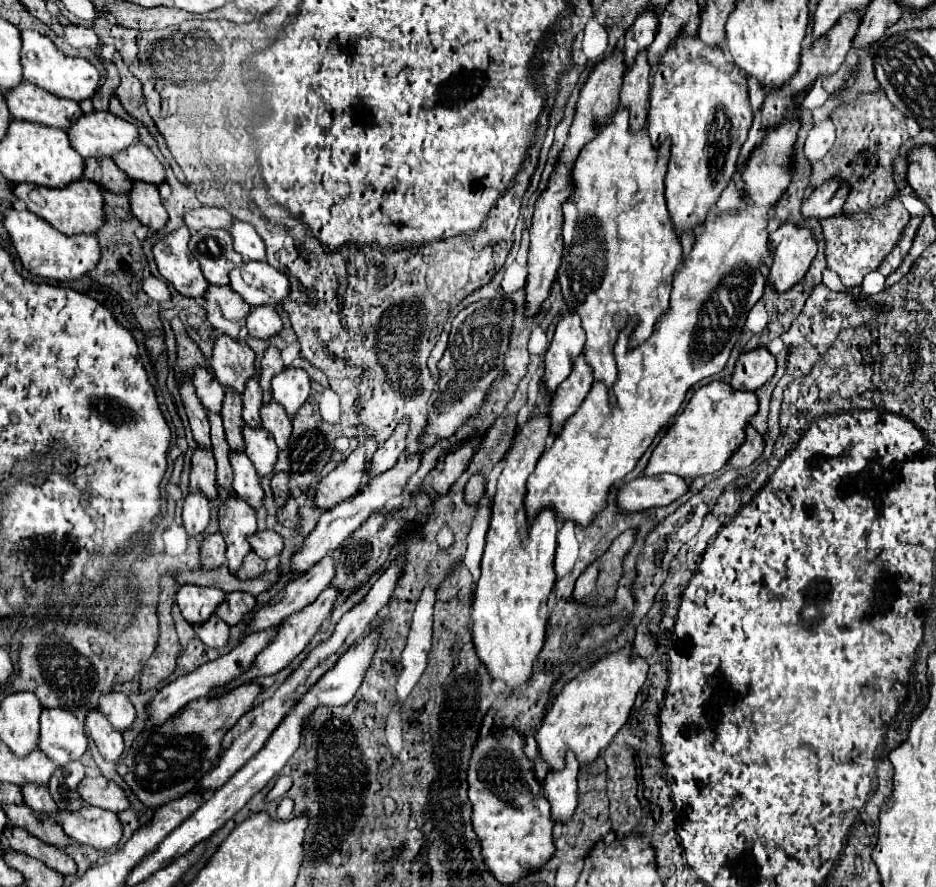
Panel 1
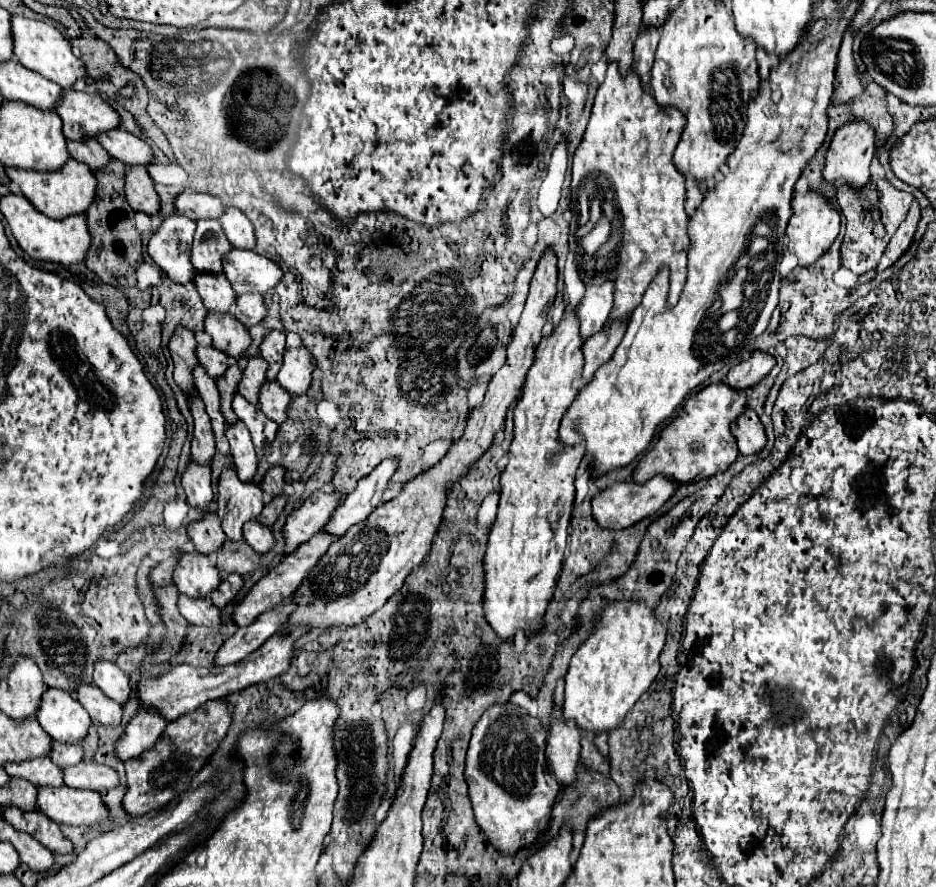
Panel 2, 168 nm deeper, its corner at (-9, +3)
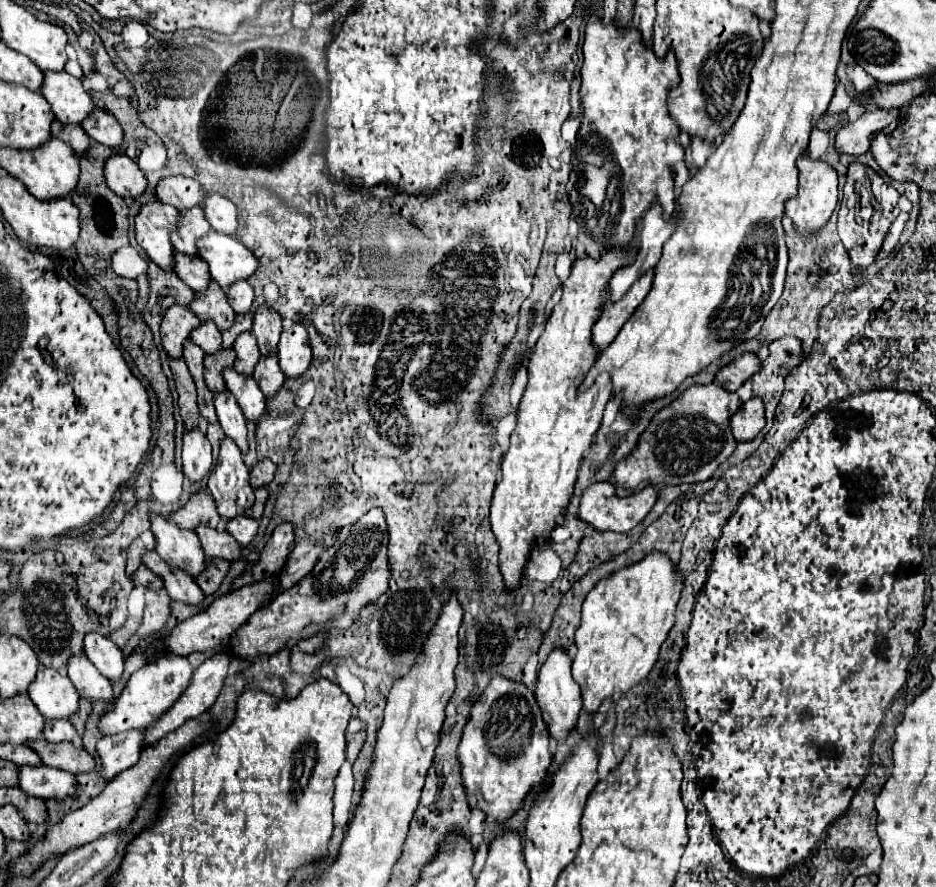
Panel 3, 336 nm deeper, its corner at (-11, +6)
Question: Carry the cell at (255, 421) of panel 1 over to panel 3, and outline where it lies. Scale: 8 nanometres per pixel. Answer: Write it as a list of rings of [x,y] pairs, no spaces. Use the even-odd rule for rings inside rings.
[[[250,332],[240,334],[234,342],[234,352],[238,356],[234,362],[234,370],[240,374],[252,376],[252,370],[254,370],[256,362],[260,360],[260,350],[256,346],[256,338]]]

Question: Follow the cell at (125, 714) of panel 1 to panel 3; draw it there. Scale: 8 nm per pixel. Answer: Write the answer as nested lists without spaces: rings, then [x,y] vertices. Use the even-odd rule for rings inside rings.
[[[86,634],[84,654],[96,666],[96,670],[108,678],[112,684],[122,678],[124,672],[124,654],[122,650],[102,634]]]

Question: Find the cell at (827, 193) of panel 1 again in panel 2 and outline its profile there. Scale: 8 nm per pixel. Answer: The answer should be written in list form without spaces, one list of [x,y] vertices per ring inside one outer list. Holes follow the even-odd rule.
[[[852,121],[852,123],[838,127],[830,141],[830,147],[826,151],[826,157],[824,157],[826,159],[824,161],[824,177],[828,181],[844,179],[852,189],[860,191],[864,187],[864,183],[870,179],[868,167],[870,167],[870,161],[874,159],[872,151],[876,151],[876,133],[874,133],[872,125],[862,123],[862,121]]]

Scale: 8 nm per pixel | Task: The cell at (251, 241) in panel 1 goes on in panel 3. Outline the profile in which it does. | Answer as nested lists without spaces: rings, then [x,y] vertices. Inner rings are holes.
[[[206,194],[204,200],[204,212],[210,222],[210,226],[220,232],[234,236],[238,228],[238,208],[232,200],[220,196],[220,194]]]

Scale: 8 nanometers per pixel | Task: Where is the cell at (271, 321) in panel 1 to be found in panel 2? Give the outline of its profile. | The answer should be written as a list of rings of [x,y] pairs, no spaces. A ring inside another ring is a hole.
[[[260,293],[236,295],[236,303],[232,307],[232,313],[234,313],[234,317],[238,317],[238,321],[242,325],[252,327],[264,319],[264,313],[266,313],[264,297]]]

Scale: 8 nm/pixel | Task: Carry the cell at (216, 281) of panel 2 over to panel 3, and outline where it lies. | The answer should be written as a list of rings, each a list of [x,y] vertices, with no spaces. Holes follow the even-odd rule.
[[[176,252],[176,266],[174,272],[194,290],[204,292],[208,290],[208,284],[212,282],[212,276],[208,274],[208,264],[202,258],[190,258],[186,254]]]

